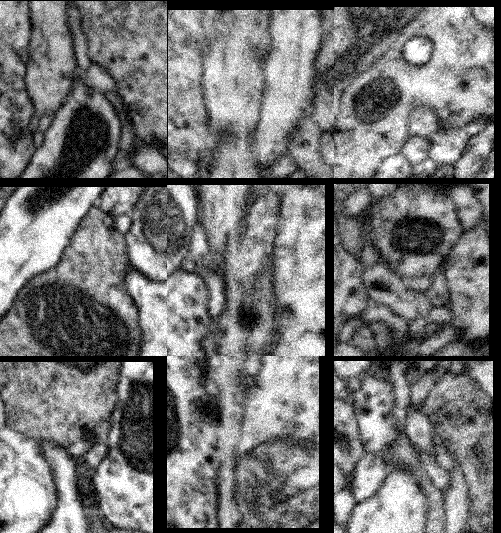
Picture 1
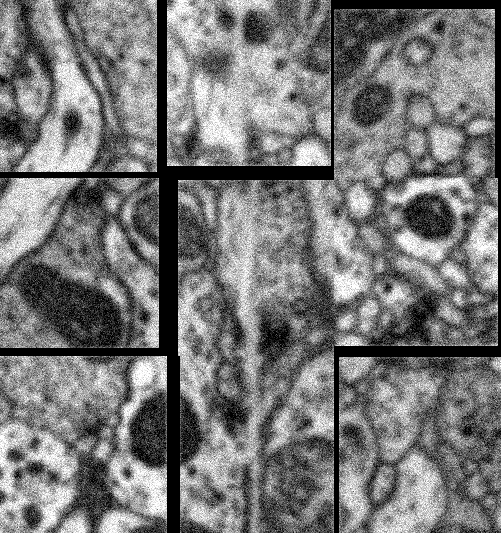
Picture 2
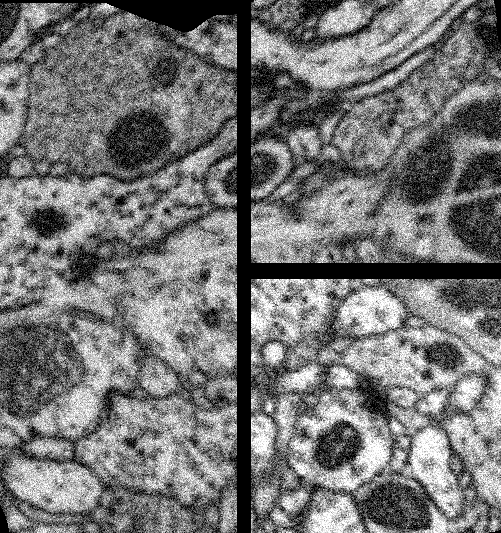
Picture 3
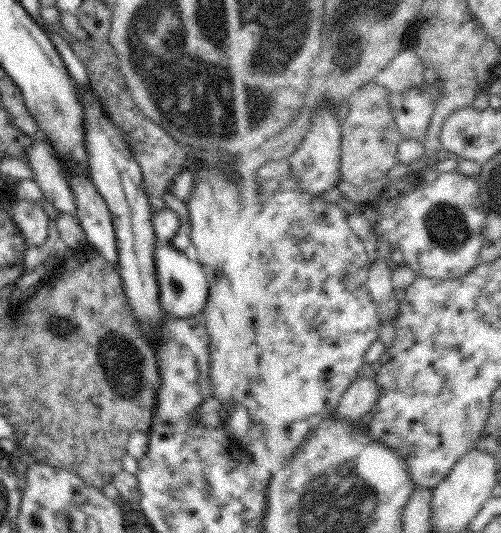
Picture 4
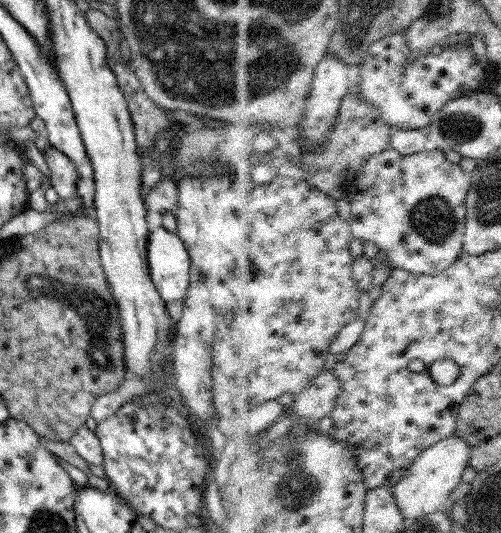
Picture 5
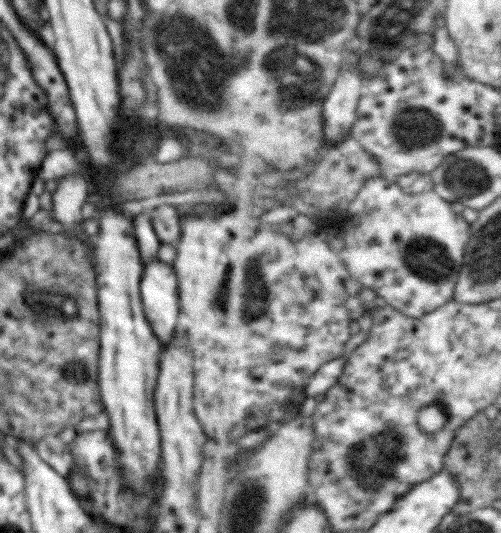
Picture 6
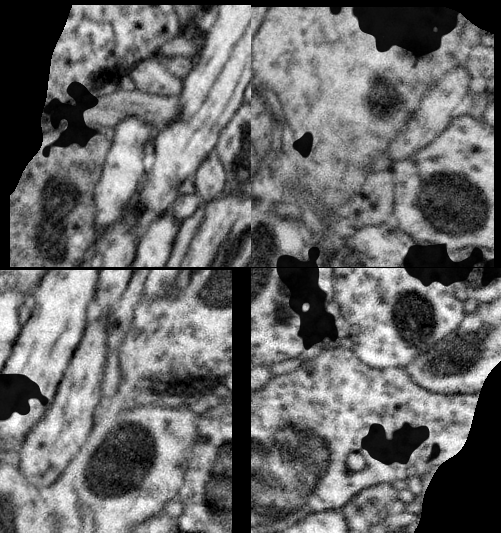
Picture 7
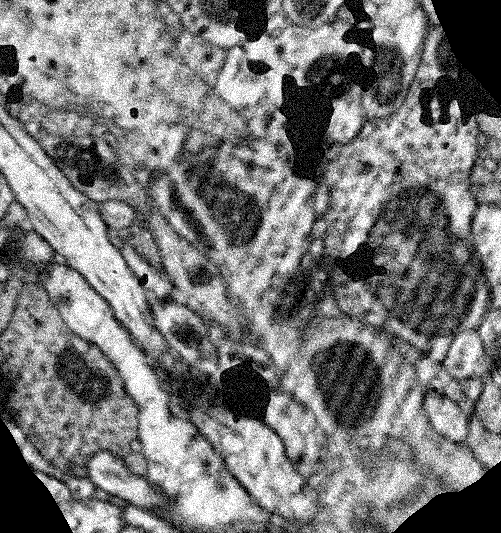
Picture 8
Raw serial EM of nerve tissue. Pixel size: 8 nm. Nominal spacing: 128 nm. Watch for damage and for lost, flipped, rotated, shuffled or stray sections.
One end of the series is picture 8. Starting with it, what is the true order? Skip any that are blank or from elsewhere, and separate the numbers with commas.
8, 7, 6, 5, 4, 3, 2, 1

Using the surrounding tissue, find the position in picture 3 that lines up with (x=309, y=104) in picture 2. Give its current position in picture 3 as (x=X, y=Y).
(x=411, y=300)

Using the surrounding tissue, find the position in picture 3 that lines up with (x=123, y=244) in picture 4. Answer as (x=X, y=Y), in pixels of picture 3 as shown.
(x=273, y=113)

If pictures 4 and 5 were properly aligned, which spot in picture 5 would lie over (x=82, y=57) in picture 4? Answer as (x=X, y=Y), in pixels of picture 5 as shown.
(x=89, y=17)

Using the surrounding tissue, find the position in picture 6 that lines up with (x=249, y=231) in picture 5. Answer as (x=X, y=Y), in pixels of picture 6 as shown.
(x=245, y=260)

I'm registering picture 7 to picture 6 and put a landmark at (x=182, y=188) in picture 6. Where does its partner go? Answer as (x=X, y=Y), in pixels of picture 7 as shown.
(x=241, y=148)

